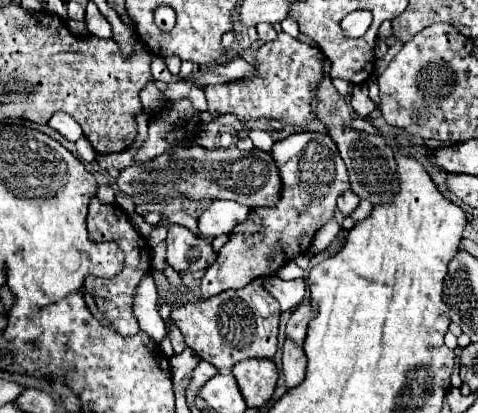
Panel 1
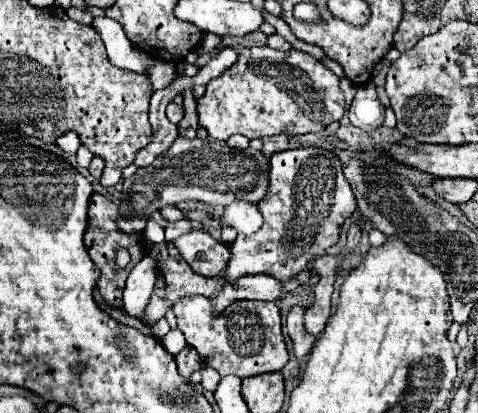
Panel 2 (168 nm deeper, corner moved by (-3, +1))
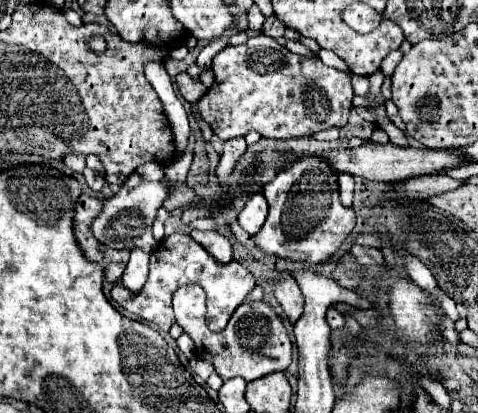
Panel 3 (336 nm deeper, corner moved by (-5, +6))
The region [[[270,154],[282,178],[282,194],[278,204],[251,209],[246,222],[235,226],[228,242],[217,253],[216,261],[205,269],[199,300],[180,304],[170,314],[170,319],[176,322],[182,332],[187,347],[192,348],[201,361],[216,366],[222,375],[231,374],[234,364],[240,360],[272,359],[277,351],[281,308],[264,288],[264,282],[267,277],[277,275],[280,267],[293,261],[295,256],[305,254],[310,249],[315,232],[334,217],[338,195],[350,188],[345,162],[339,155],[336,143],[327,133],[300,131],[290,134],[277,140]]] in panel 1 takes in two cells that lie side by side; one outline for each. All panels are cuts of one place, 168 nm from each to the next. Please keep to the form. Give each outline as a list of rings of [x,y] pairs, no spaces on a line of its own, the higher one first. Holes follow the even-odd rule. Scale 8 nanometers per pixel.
[[[300,131],[290,134],[272,145],[270,154],[278,165],[282,178],[282,194],[278,204],[271,207],[257,207],[250,211],[246,222],[238,224],[229,234],[229,240],[217,253],[216,261],[205,269],[200,283],[202,292],[199,300],[207,300],[230,289],[247,286],[257,276],[277,275],[280,267],[293,261],[298,254],[310,249],[312,237],[326,222],[334,217],[338,195],[350,188],[349,175],[344,160],[339,155],[336,143],[327,133]]]
[[[257,276],[247,286],[230,289],[207,300],[180,304],[170,319],[183,334],[184,343],[200,360],[216,366],[218,373],[232,373],[234,364],[246,359],[272,359],[277,351],[281,308],[264,288],[267,276]]]

